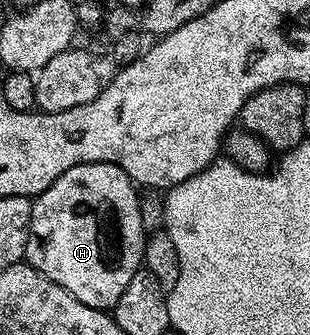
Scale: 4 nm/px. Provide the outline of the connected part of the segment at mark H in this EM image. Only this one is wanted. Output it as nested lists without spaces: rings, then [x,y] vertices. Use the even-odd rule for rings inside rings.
[[[76,164],[71,166],[43,194],[32,201],[29,219],[29,237],[25,247],[25,260],[38,268],[51,282],[63,286],[67,294],[79,298],[83,306],[112,310],[123,298],[131,278],[142,271],[145,259],[145,220],[137,209],[137,192],[129,175],[119,166],[108,164]]]

